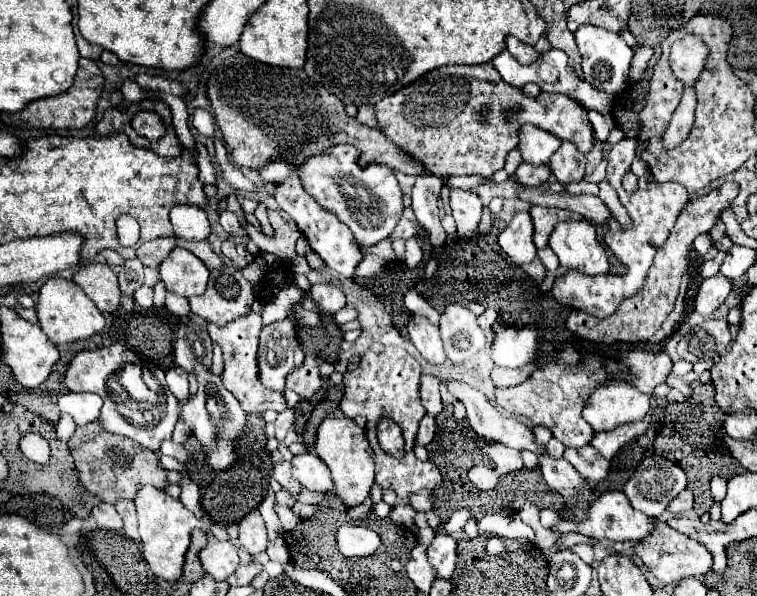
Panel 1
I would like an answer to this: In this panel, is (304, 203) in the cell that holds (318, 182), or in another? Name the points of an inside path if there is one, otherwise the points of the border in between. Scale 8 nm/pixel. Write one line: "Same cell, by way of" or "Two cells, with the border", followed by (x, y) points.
Two cells, with the border (291, 174), (297, 172), (302, 182), (304, 182), (305, 191), (310, 193), (317, 200), (317, 203), (320, 203), (325, 209), (333, 211)

